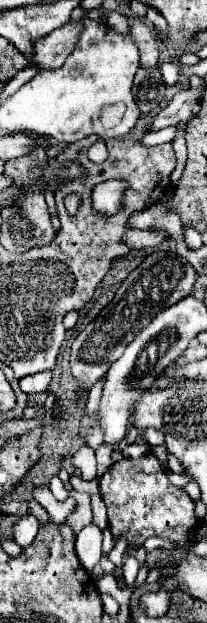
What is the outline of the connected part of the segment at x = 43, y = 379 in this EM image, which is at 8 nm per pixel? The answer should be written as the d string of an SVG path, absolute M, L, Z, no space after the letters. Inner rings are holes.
M43 371L43 373L35 373L35 375L29 375L29 377L19 379L19 387L25 393L47 391L49 389L49 383L51 383L51 371Z

